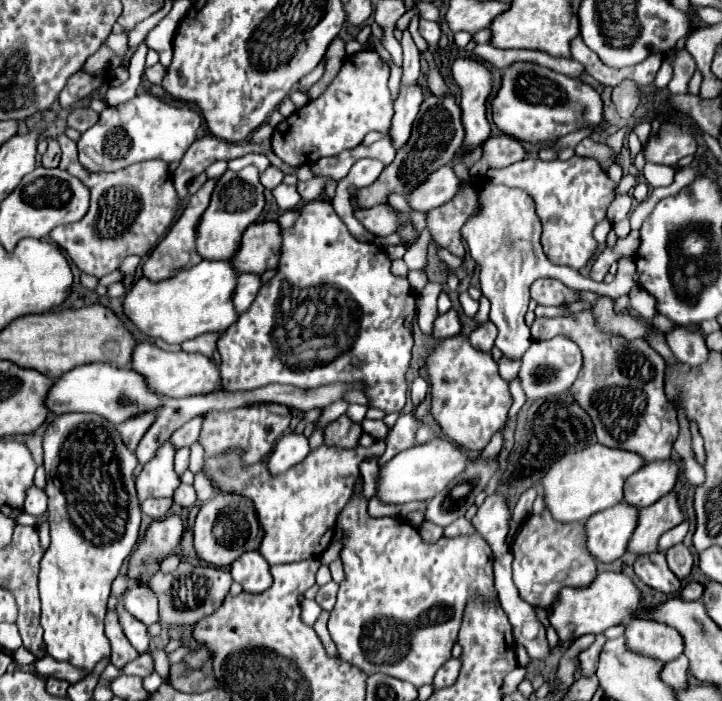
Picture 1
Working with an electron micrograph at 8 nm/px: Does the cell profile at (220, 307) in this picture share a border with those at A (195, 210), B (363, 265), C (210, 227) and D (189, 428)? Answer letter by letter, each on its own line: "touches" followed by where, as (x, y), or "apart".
A: touches (172, 275)
B: touches (231, 324)
C: touches (215, 260)
D: apart

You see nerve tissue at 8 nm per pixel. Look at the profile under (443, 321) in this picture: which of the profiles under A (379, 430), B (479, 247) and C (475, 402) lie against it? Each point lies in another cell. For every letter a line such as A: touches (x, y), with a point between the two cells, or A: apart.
A: apart
B: apart
C: touches (446, 337)

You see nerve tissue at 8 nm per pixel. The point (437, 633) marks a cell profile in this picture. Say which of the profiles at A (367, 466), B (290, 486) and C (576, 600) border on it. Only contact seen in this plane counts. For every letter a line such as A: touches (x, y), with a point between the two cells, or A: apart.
A: touches (362, 488)
B: touches (347, 501)
C: apart

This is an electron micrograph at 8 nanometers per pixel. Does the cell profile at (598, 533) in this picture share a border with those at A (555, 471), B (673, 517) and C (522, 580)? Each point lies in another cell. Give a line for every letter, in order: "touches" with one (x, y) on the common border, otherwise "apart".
A: touches (601, 510)
B: touches (632, 531)
C: touches (586, 547)

